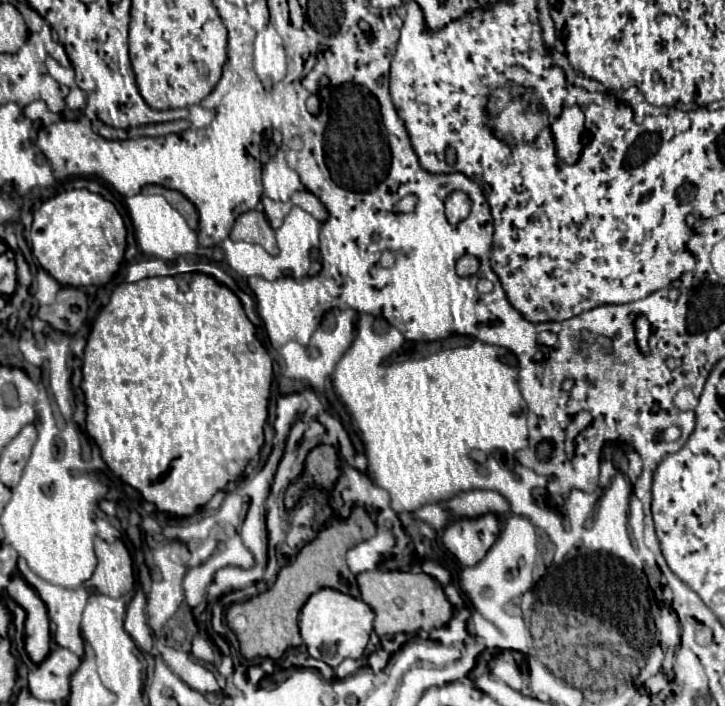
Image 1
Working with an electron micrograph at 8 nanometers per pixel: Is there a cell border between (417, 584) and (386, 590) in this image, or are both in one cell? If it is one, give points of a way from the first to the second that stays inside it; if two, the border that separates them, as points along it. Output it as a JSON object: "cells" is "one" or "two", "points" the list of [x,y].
{"cells":"one","points":[[401,591]]}

